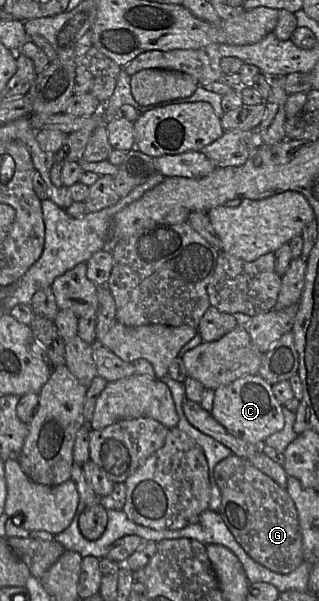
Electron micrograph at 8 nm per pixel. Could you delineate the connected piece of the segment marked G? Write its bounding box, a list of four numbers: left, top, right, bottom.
[214,455,303,574]

